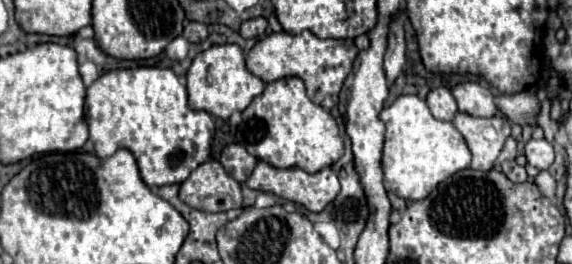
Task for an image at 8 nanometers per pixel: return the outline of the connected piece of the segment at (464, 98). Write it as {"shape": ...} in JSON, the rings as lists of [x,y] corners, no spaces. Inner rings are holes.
{"shape":[[[464,82],[458,84],[452,90],[458,110],[466,112],[470,116],[482,116],[482,118],[492,118],[498,112],[498,106],[494,102],[494,92],[480,86],[478,82]]]}

